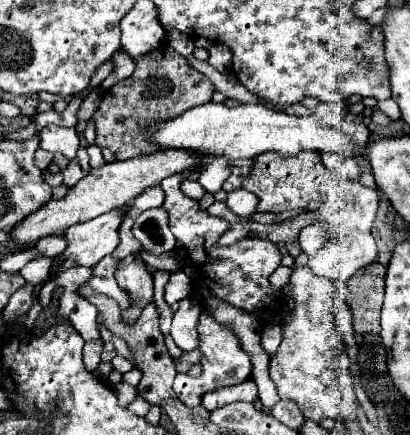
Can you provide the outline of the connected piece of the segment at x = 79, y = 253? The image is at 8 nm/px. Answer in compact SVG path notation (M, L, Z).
M114 209L86 223L78 223L66 229L66 249L62 255L62 267L84 265L90 267L98 263L104 255L110 255L118 245L118 225L122 221L122 211Z

